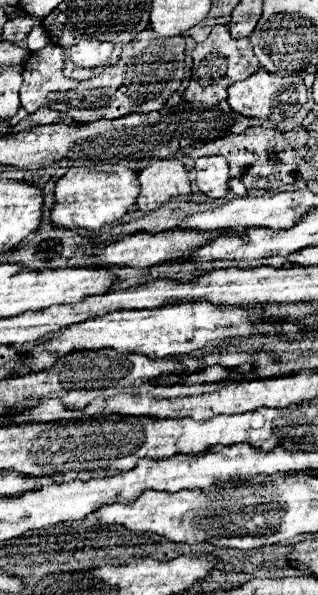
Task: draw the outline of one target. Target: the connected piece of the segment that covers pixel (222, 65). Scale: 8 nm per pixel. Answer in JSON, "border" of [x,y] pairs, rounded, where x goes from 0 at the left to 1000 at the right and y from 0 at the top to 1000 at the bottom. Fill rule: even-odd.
{"border":[[[676,44],[651,61],[651,67],[626,71],[607,84],[607,124],[569,165],[613,182],[645,182],[651,175],[689,175],[714,165],[714,148],[733,138],[789,128],[796,118],[814,118],[814,101],[796,91],[783,64],[739,67],[720,61],[714,44]]]}

